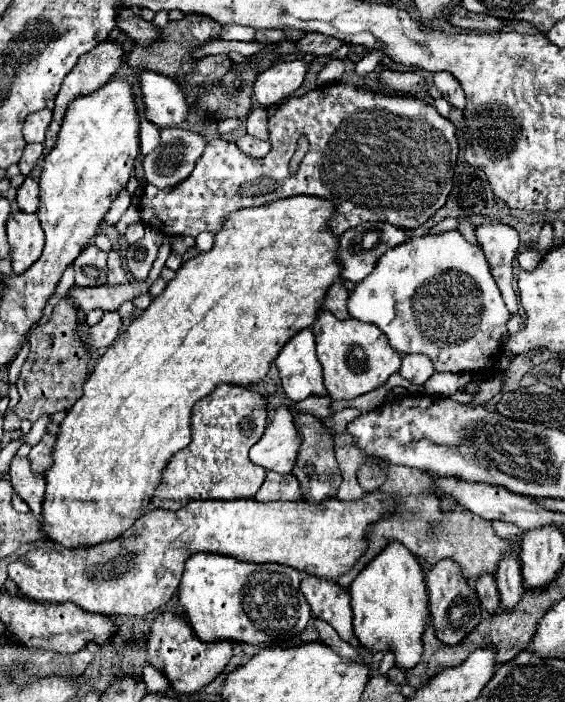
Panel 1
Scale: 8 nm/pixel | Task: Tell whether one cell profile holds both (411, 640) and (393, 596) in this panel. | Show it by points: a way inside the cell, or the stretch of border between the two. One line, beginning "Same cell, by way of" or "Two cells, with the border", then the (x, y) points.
Same cell, by way of (399, 621)

